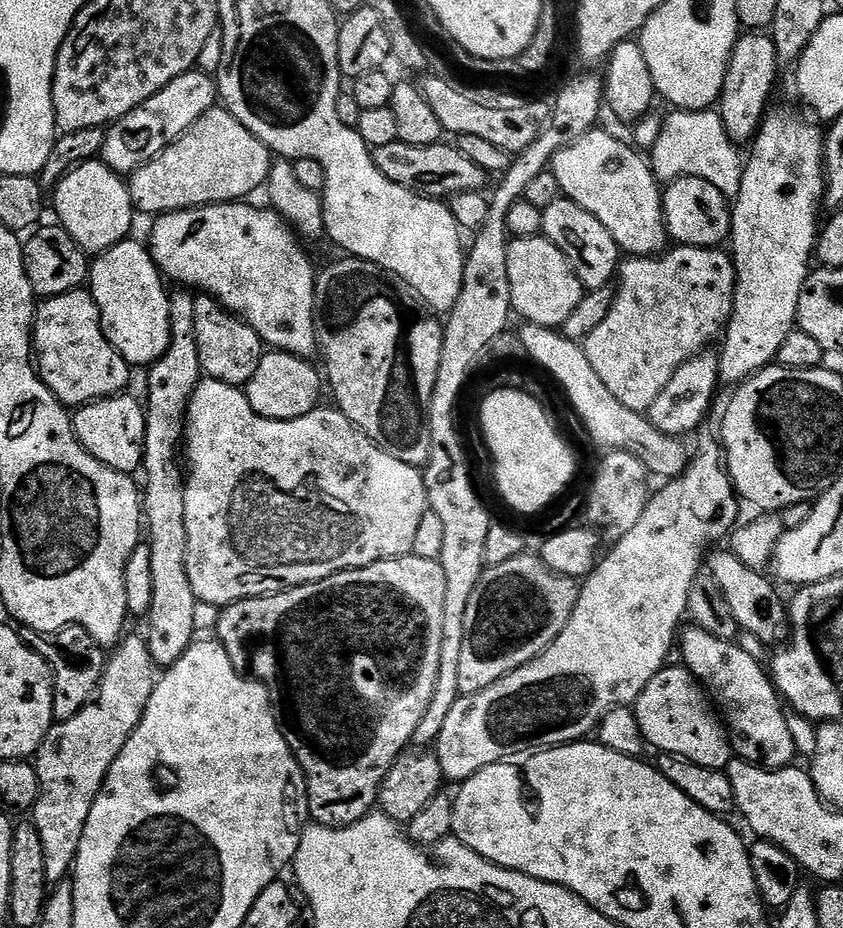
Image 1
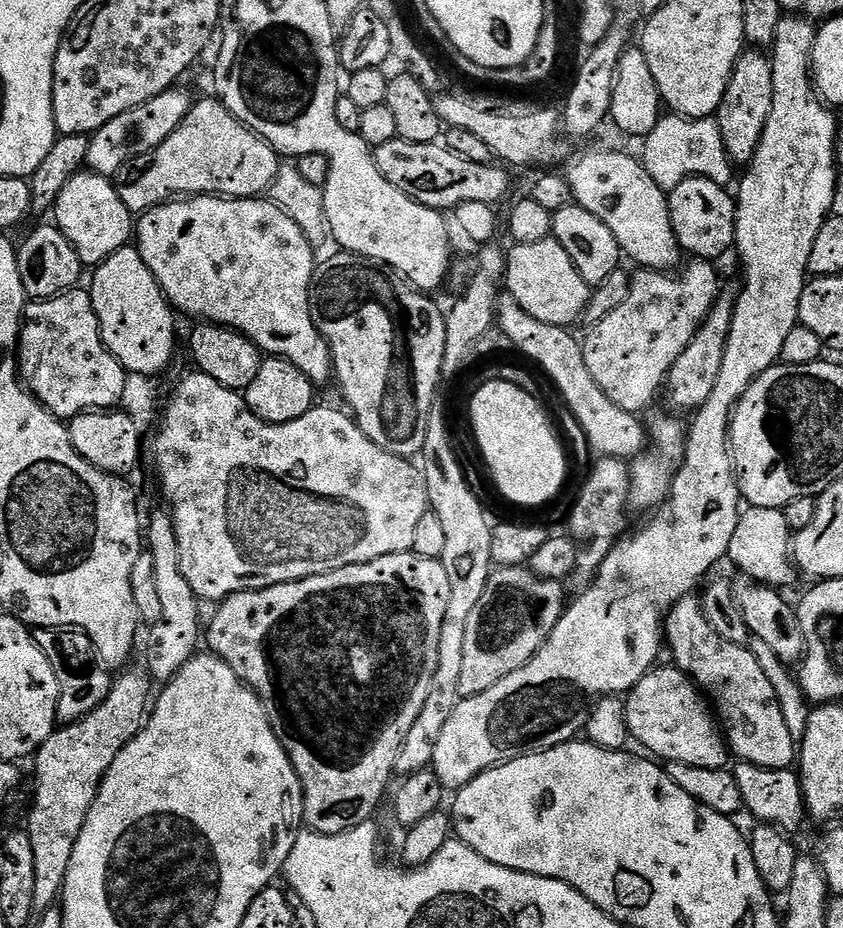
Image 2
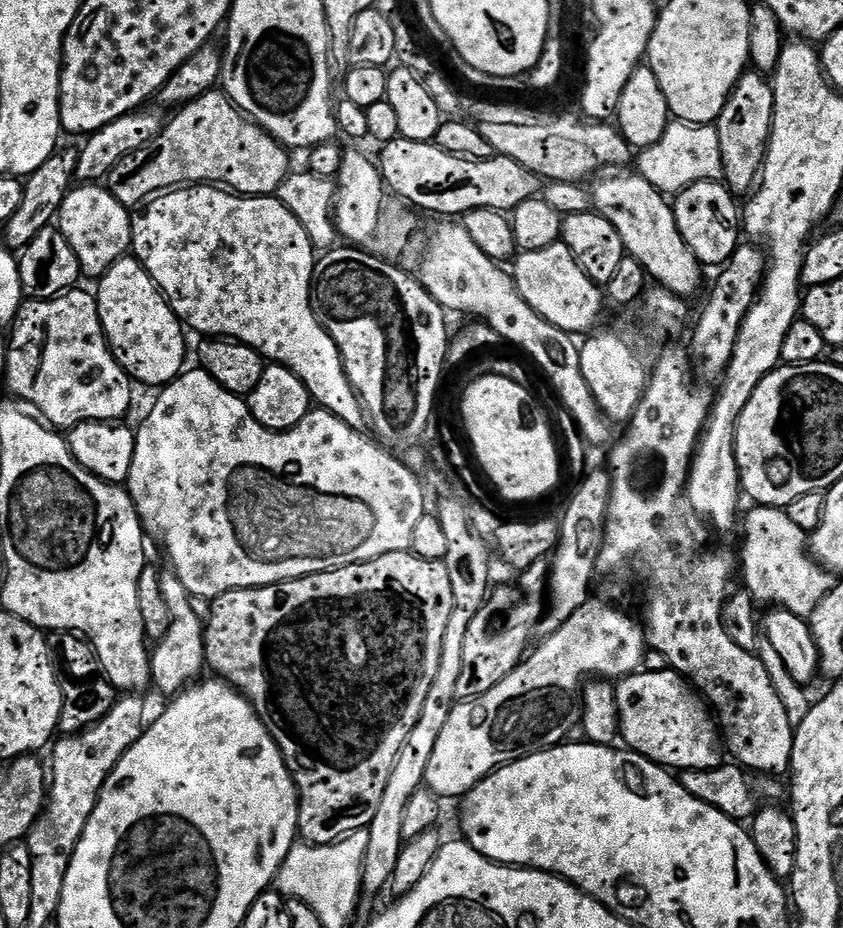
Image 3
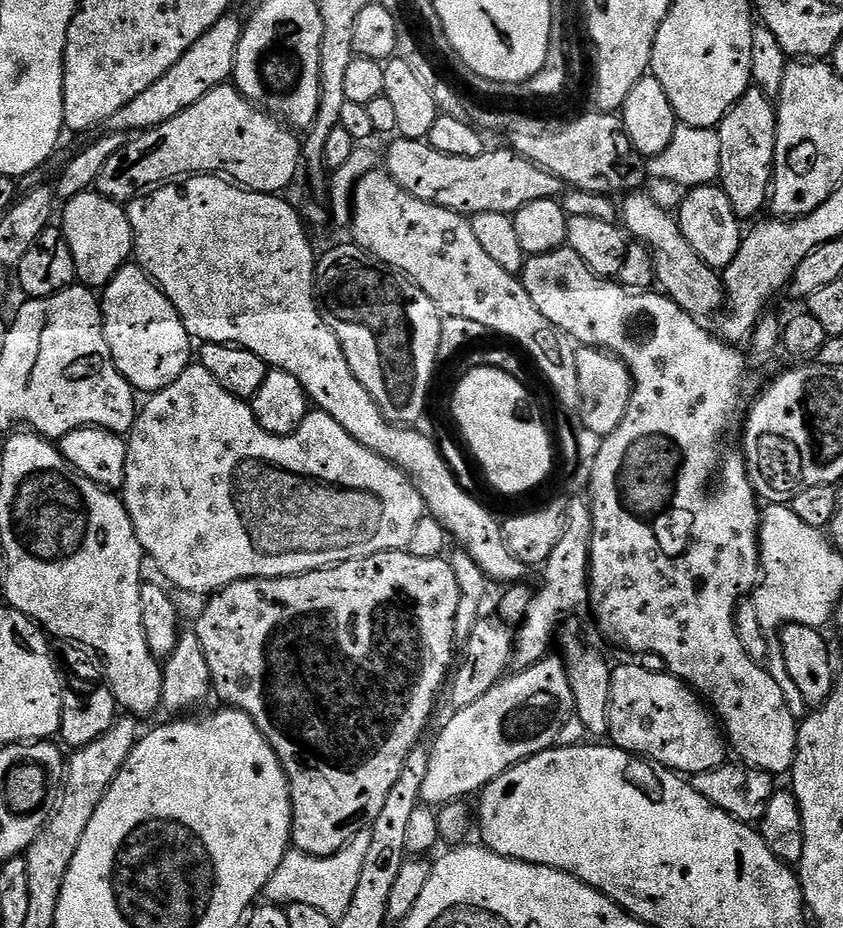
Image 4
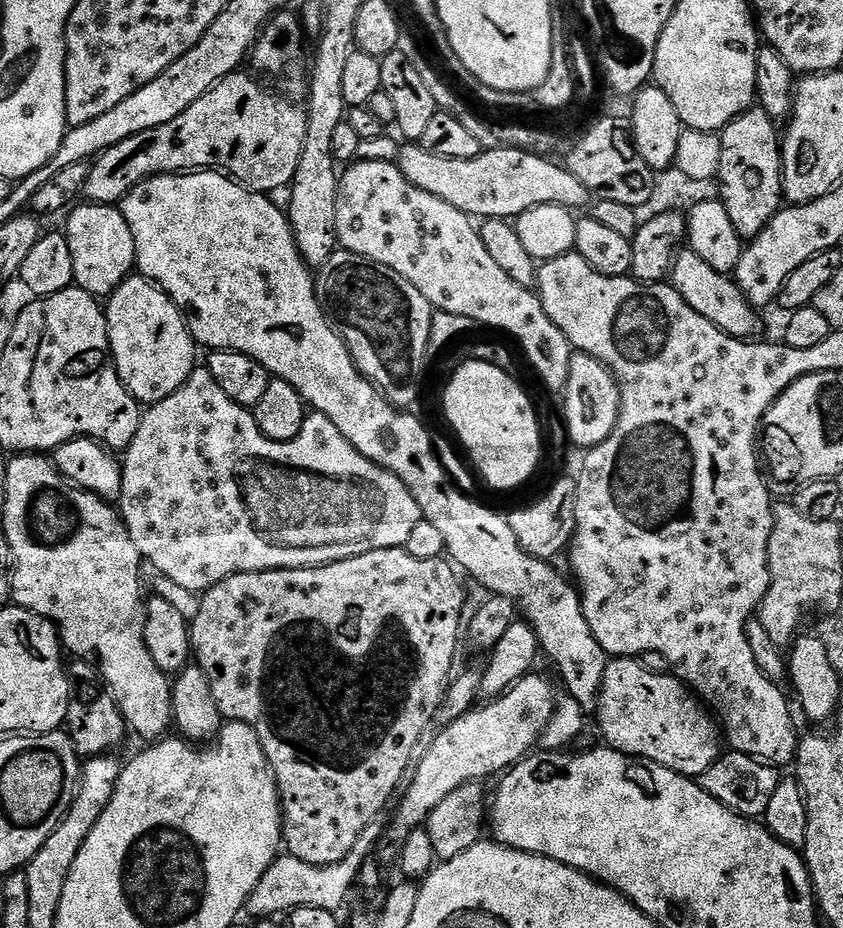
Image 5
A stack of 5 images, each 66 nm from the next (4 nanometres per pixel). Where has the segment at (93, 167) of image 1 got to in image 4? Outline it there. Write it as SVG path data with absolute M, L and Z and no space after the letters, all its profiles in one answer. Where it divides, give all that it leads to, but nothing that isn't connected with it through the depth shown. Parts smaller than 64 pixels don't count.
M89 190L67 201L63 208L62 231L70 246L70 254L74 254L76 279L85 288L102 290L134 256L132 227L125 205Z

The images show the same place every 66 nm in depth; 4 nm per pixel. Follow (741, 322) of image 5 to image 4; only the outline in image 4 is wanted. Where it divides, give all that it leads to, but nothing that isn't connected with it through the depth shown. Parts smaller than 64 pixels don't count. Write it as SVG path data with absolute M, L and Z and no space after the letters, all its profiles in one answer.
M643 191L625 195L622 200L622 224L627 235L633 241L647 244L652 253L652 271L654 280L662 289L664 295L670 297L684 312L697 318L705 318L711 312L719 313L725 307L724 281L721 273L711 268L698 254L694 254L694 246L686 242L680 232L680 221Z

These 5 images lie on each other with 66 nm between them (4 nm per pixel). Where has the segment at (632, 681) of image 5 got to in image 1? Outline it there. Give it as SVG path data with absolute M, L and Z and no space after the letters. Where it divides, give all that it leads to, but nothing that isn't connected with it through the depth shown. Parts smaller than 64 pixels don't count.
M665 666L665 668L648 683L646 690L636 700L634 711L640 733L644 735L645 745L656 747L657 753L669 752L675 756L686 758L690 762L698 762L698 766L707 768L727 769L734 758L730 733L722 723L717 709L714 707L709 695L704 691L699 680L683 666Z

